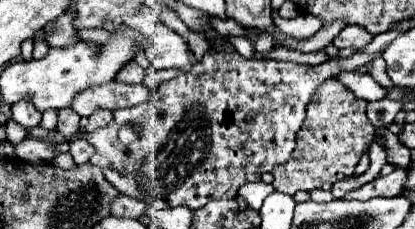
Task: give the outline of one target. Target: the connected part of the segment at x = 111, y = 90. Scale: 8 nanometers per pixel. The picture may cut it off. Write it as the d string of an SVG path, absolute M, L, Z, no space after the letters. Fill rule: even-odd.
M109 81L105 85L95 85L91 89L83 89L73 97L71 109L79 113L81 117L89 117L91 113L99 109L121 109L121 107L133 107L149 99L149 91L145 85L123 85L117 81Z

